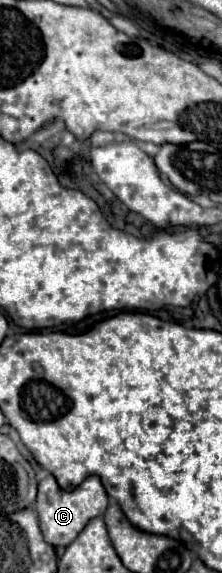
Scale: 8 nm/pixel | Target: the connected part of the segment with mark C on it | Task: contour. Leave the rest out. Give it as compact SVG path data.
M47 476L39 482L35 510L39 516L39 526L41 526L45 542L51 546L69 546L91 518L105 514L107 492L97 476L89 476L87 480L83 480L83 484L77 486L73 492L61 490L57 480L53 476Z

